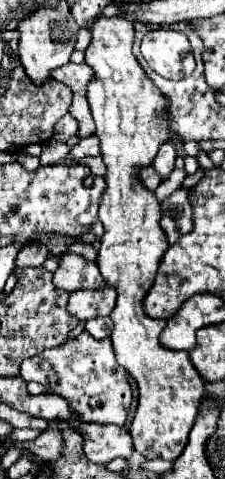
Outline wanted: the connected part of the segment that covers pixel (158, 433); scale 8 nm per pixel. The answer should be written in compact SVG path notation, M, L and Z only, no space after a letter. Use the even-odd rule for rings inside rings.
M98 17L94 21L94 25L90 27L92 31L92 41L86 49L86 63L94 69L94 79L88 83L88 103L92 109L92 117L96 123L96 135L100 139L100 149L102 149L102 157L104 163L108 167L106 173L106 191L100 203L100 221L104 225L104 235L100 239L102 247L98 251L98 267L102 277L106 279L106 285L114 287L118 293L116 299L116 307L112 311L112 321L114 321L114 331L110 335L112 345L114 345L114 353L118 363L136 379L138 383L138 409L134 415L134 421L130 425L130 435L134 439L134 449L138 453L142 453L146 459L168 459L174 461L186 447L188 441L188 433L196 421L198 415L198 407L202 403L202 395L204 395L204 381L200 379L198 371L192 367L188 353L186 351L172 351L168 347L164 347L160 343L160 333L166 327L164 319L152 319L144 313L144 305L142 301L146 299L156 271L158 271L158 263L162 259L162 255L168 249L168 241L164 231L160 229L158 221L160 221L161 204L156 203L156 197L152 191L144 189L138 183L138 169L134 167L142 167L144 161L150 161L156 155L156 137L170 137L179 143L184 143L178 135L172 131L166 131L168 123L166 123L166 115L164 115L164 107L166 107L166 99L164 95L154 87L154 83L146 77L144 69L140 67L140 63L136 61L136 57L132 55L132 41L134 41L134 27L132 21L124 19L124 17Z

